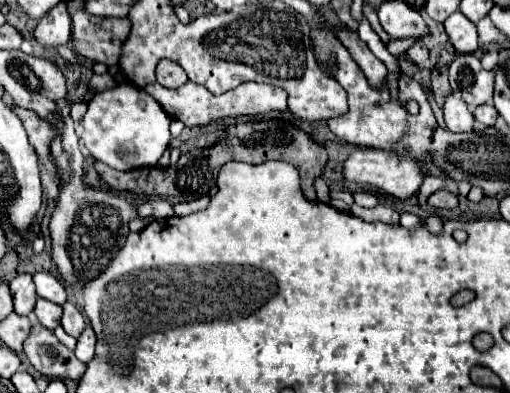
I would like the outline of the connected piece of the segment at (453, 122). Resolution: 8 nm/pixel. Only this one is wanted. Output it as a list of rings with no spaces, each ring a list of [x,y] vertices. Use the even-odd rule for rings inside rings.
[[[448,96],[444,104],[444,120],[448,130],[452,132],[472,132],[474,130],[474,114],[462,104],[462,98]]]

